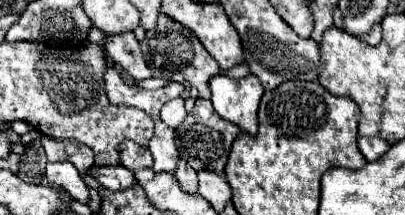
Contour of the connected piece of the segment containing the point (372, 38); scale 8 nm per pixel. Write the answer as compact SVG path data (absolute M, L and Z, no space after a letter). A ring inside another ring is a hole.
M376 23L370 33L359 36L359 39L372 46L379 44L382 39L381 23Z

